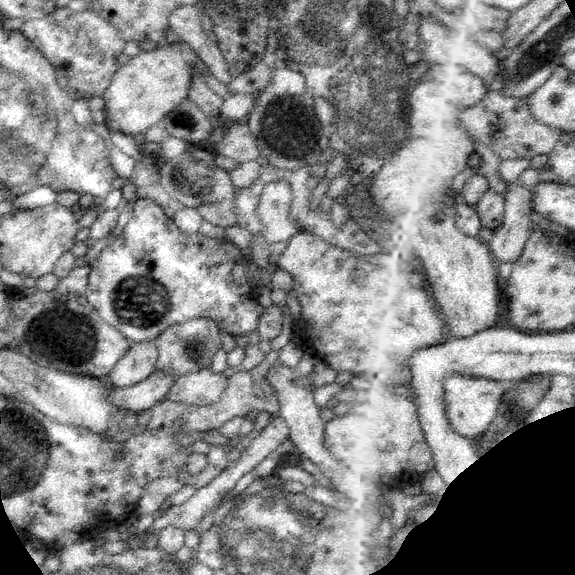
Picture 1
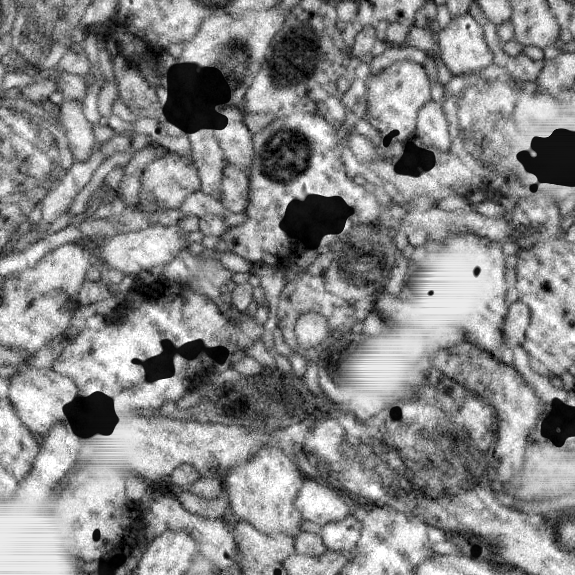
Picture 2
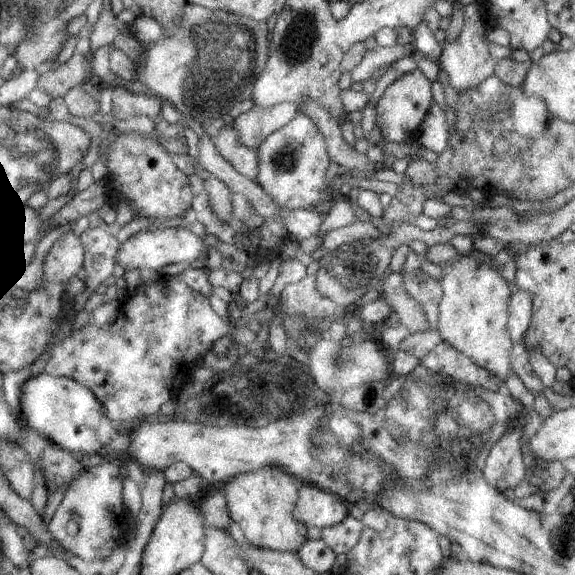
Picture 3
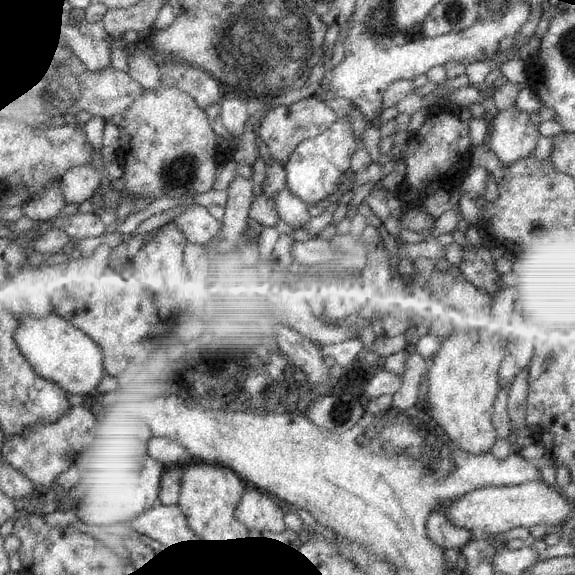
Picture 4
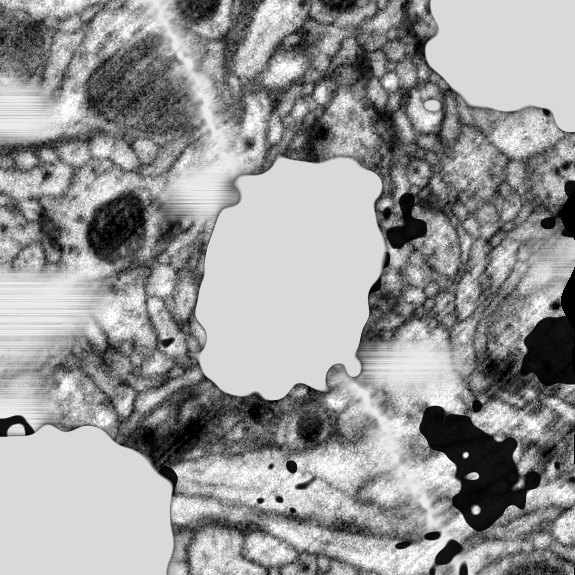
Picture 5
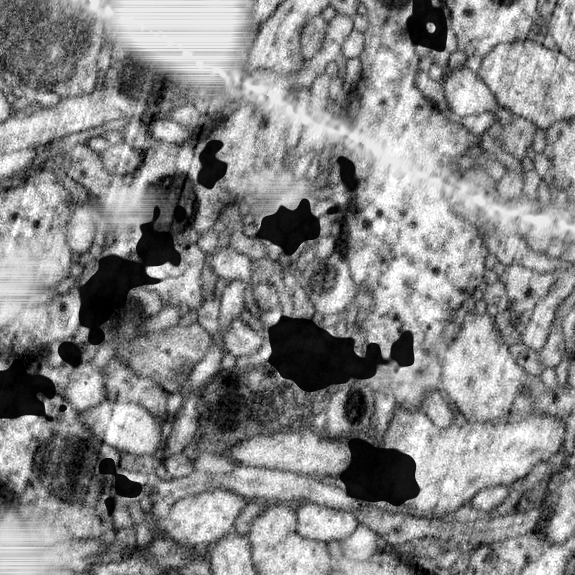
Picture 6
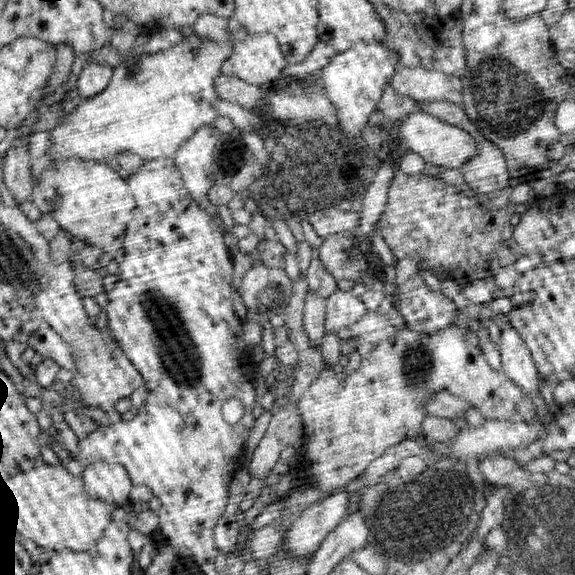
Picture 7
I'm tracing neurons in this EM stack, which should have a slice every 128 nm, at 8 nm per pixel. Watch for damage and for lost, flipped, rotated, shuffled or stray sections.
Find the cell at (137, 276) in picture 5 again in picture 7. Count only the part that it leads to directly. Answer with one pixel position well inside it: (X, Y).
(424, 310)

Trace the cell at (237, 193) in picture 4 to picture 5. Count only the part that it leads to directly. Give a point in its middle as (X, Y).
(186, 294)

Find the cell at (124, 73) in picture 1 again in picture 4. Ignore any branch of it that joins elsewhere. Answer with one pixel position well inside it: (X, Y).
(462, 386)

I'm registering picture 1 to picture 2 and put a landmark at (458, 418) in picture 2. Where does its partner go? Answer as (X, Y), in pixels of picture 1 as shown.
(290, 28)

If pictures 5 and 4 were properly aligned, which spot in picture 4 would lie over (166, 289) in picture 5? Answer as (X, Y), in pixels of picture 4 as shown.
(210, 238)

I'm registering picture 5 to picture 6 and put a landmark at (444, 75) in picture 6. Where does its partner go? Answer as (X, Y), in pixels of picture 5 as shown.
(406, 100)

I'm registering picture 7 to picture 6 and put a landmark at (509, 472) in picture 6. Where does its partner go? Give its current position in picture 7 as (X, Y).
(66, 118)

